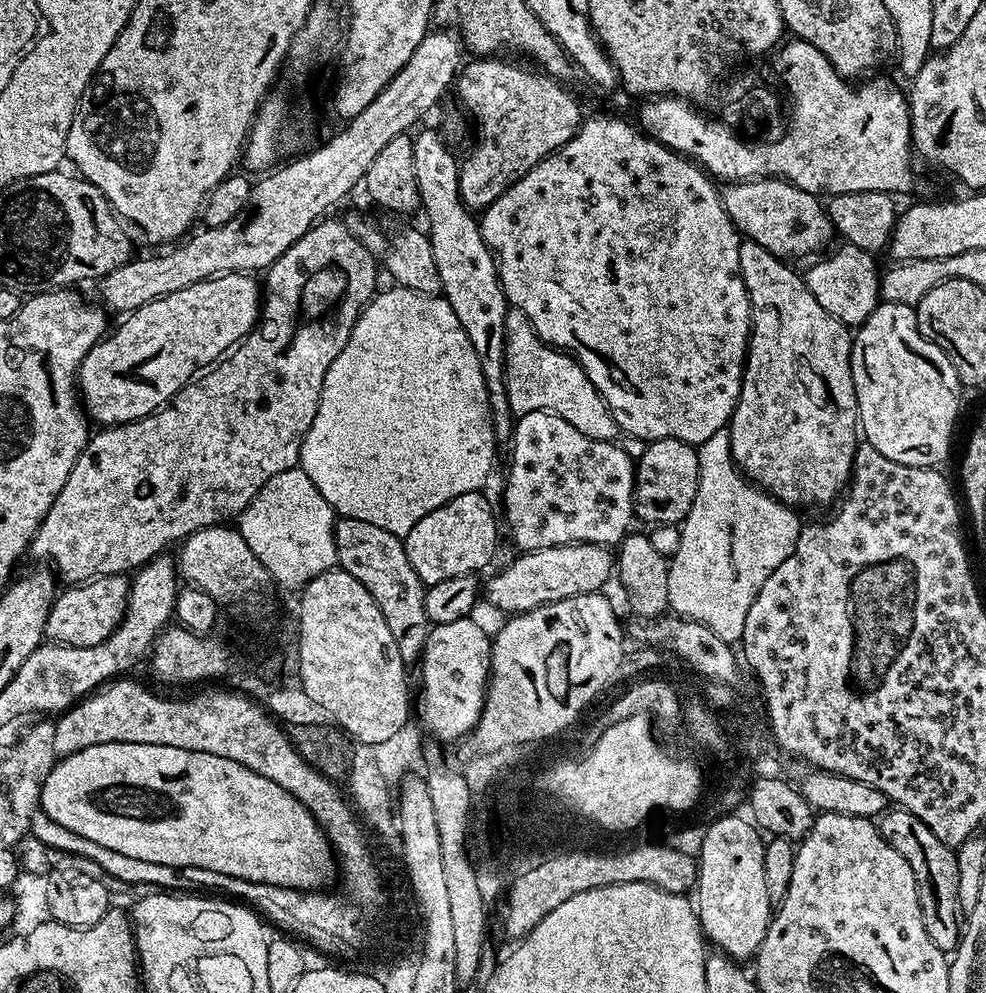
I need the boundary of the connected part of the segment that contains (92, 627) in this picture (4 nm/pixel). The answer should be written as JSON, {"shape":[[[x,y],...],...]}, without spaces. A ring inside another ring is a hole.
{"shape":[[[127,575],[98,576],[94,580],[86,580],[82,584],[74,584],[65,589],[52,603],[44,627],[44,635],[49,641],[71,644],[76,650],[98,646],[98,642],[110,638],[114,629],[124,621],[130,593],[130,580]]]}

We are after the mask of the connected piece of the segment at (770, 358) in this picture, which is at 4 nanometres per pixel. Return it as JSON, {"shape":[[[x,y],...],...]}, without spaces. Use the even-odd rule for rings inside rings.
{"shape":[[[741,239],[738,262],[740,263],[742,282],[748,291],[748,302],[752,305],[752,331],[748,338],[748,359],[744,362],[742,390],[736,408],[732,412],[730,431],[728,432],[732,457],[737,468],[757,488],[763,488],[768,495],[773,496],[775,500],[781,500],[783,504],[789,506],[797,506],[796,504],[828,504],[832,499],[835,501],[849,487],[852,478],[852,463],[856,457],[858,447],[858,398],[856,397],[856,387],[852,377],[853,333],[850,331],[849,325],[843,324],[841,320],[830,314],[826,314],[826,310],[822,310],[822,306],[818,306],[818,298],[814,298],[814,294],[810,294],[801,273],[799,271],[796,273],[792,269],[795,267],[791,263],[781,260],[779,256],[770,254],[770,250],[758,246],[753,240]]]}

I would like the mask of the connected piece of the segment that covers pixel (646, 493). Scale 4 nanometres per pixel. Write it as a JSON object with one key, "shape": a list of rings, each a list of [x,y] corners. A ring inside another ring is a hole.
{"shape":[[[662,438],[648,444],[646,454],[635,461],[636,486],[632,490],[632,511],[637,521],[645,520],[648,526],[679,525],[686,518],[690,506],[694,506],[694,494],[698,494],[698,454],[696,448],[681,440]]]}

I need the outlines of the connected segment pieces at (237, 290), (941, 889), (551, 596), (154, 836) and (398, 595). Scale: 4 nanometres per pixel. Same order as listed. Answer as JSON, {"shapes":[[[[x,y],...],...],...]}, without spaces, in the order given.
{"shapes":[[[[242,272],[209,276],[194,286],[186,286],[186,290],[166,294],[127,313],[121,319],[124,321],[100,339],[80,363],[78,392],[87,415],[95,423],[97,420],[97,425],[111,426],[141,420],[164,407],[197,373],[215,365],[256,327],[262,315],[262,288],[252,280],[251,275]]],[[[896,806],[885,811],[879,817],[880,836],[910,862],[910,870],[914,870],[914,878],[918,886],[918,900],[922,906],[922,922],[926,922],[926,934],[930,934],[930,942],[938,946],[945,954],[955,953],[962,935],[962,913],[958,900],[958,862],[956,852],[940,841],[934,830],[926,826],[914,814]]],[[[563,544],[562,546],[550,546],[539,548],[533,552],[520,552],[517,560],[512,560],[497,576],[486,580],[486,600],[496,608],[508,612],[504,614],[519,614],[529,612],[543,604],[558,602],[562,598],[574,598],[578,594],[587,592],[599,592],[605,586],[608,575],[614,572],[614,552],[611,547],[602,544]]],[[[106,742],[98,746],[88,746],[86,750],[78,750],[74,754],[63,757],[53,768],[50,774],[45,778],[44,785],[40,791],[39,807],[50,818],[54,818],[56,824],[62,826],[78,834],[82,838],[90,838],[90,842],[98,842],[98,846],[106,846],[106,850],[118,850],[118,854],[126,854],[126,858],[134,858],[139,862],[154,862],[161,869],[177,868],[183,870],[185,868],[201,868],[202,870],[214,870],[218,874],[226,874],[234,878],[242,878],[246,882],[254,882],[255,884],[272,884],[275,888],[299,888],[301,890],[320,890],[325,886],[324,883],[332,876],[332,860],[334,861],[334,849],[328,839],[327,832],[324,831],[321,821],[312,815],[312,812],[298,798],[294,798],[286,790],[278,784],[272,782],[270,778],[266,778],[262,774],[258,774],[254,770],[250,770],[246,766],[242,766],[238,762],[234,762],[230,758],[218,758],[216,754],[206,754],[205,752],[195,752],[194,750],[182,750],[178,746],[158,746],[157,744],[139,744],[138,742]]],[[[341,517],[335,528],[335,548],[341,571],[357,578],[378,603],[404,664],[415,665],[423,653],[425,638],[430,631],[425,612],[427,589],[414,571],[414,566],[410,565],[403,539],[373,523]]]]}

